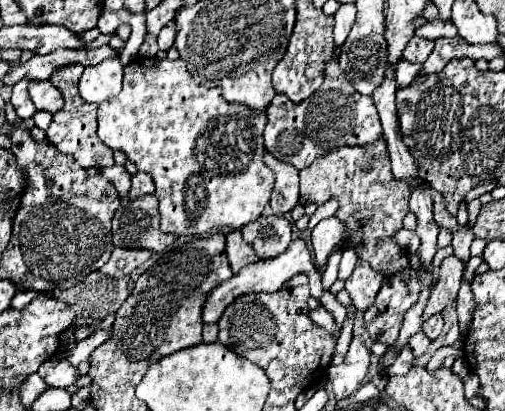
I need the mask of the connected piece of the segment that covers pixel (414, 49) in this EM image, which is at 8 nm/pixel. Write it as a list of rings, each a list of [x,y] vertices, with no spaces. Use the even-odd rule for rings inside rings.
[[[414,36],[412,42],[408,42],[408,46],[404,48],[404,60],[406,62],[420,62],[420,64],[424,64],[426,58],[430,56],[430,52],[432,52],[432,46],[434,46],[432,40]]]

